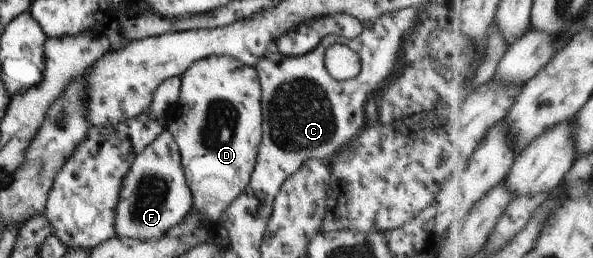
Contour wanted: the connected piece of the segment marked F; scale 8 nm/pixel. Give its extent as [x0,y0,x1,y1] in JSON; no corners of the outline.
[114,128,192,241]

